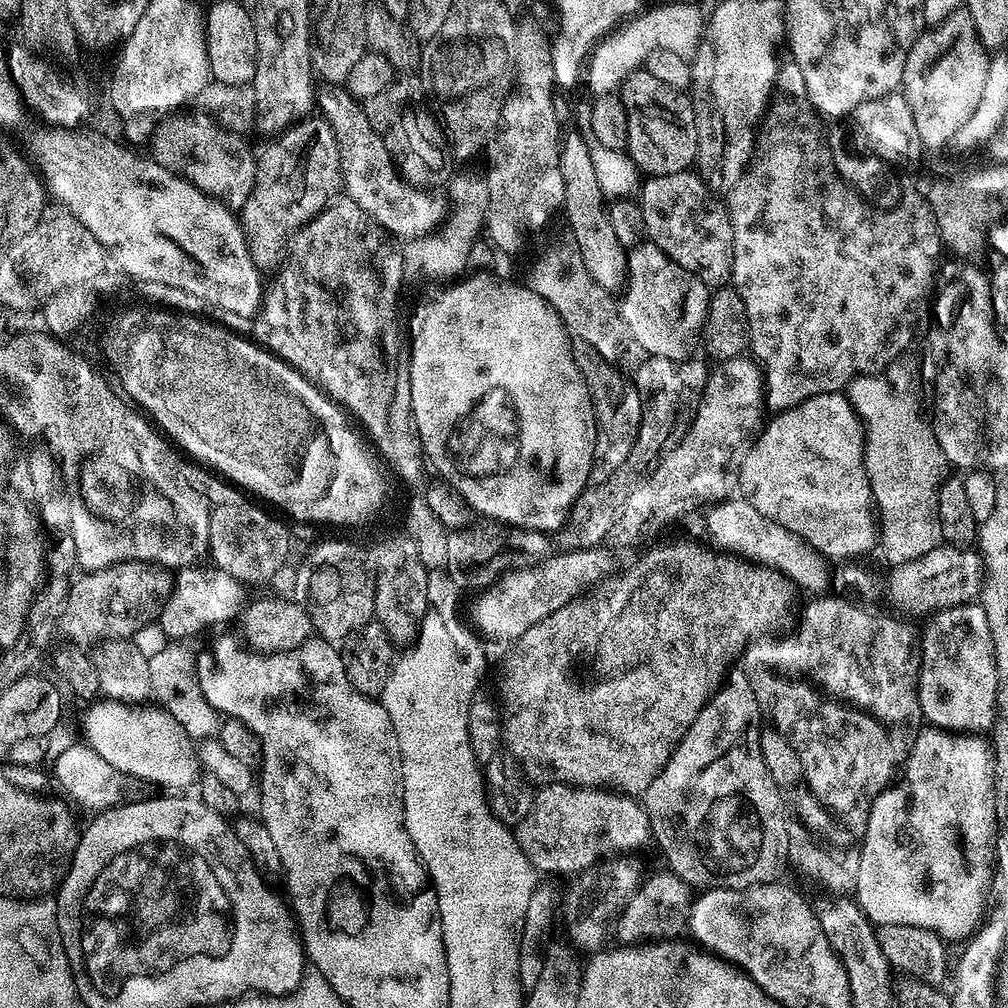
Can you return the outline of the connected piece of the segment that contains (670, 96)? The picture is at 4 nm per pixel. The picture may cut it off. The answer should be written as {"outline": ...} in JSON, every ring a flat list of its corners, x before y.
{"outline":[[646,70,633,71,618,92,628,112,627,153,641,173,649,177,687,172,695,165,698,150,696,115,687,95,666,87]]}

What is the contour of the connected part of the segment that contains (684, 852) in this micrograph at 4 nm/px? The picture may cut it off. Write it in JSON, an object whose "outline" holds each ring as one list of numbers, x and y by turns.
{"outline":[[744,670,736,671,729,671,724,683,708,699,706,706,698,714,698,718,694,718,690,730,686,730,682,742,676,747,674,754,666,762,666,766,660,772,658,778,654,778,654,782,650,782,650,786,642,793,642,803,648,811,648,819,651,822,654,842,664,851,664,856,668,859,667,867,676,873,677,876,680,876,686,884,691,885,696,890,707,890,710,888,749,888,750,886,758,886,759,884,773,883,779,877,776,875,780,872,782,849,786,844,784,804,780,801,782,792,770,778,770,774,766,770,766,762,762,762,762,750,760,749,762,715,758,702,754,698,750,682,747,680,746,672]]}

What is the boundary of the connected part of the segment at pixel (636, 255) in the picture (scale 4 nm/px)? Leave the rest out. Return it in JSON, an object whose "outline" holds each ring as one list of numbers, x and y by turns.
{"outline":[[642,242,628,252,626,287,619,301,627,335,648,356,687,360,702,340,710,289,690,270,682,270,657,244]]}

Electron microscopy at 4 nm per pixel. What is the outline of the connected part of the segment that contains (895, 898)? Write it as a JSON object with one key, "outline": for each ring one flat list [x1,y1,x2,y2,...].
{"outline":[[931,726,925,727,911,741,907,759,902,765,904,781,901,784,899,782,893,783,874,798,872,809,869,810,868,822,862,833,864,845,860,848,860,861,857,862,856,868,854,864,854,899,873,925,905,924,906,926,918,926,922,930,934,933,945,942,951,942,951,940,967,941,970,937,968,935,979,926,980,919,984,916,984,903,990,900,994,865,998,855,998,849,996,849,996,792,998,793,998,785,994,771,994,756,989,745,987,743,984,745,980,740,983,739,976,734,953,734,947,730]]}

